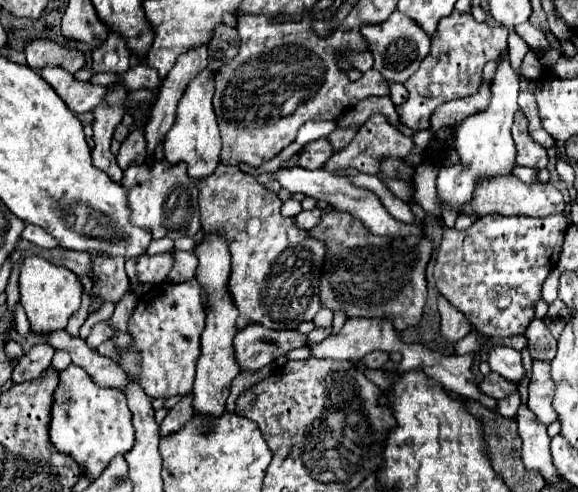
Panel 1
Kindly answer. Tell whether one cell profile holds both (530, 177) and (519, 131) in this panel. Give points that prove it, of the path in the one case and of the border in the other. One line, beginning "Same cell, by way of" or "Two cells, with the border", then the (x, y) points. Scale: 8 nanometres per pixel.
Two cells, with the border (517, 165), (525, 166), (528, 168), (534, 168), (534, 170), (538, 170)

